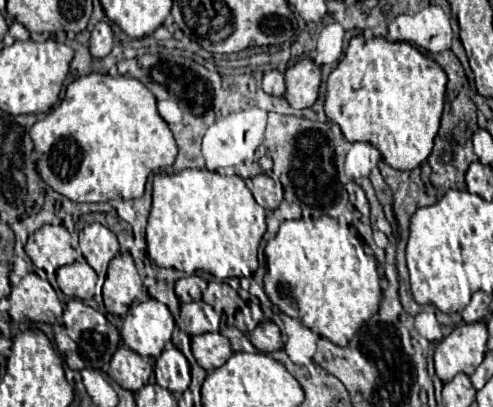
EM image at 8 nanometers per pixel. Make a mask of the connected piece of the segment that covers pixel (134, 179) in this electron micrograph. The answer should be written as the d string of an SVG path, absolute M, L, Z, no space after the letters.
M90 73L72 81L60 105L56 105L42 121L34 123L30 137L34 141L42 179L54 191L76 203L142 197L148 175L158 171L160 167L172 165L178 153L166 121L156 111L156 97L148 87L128 75L110 77L102 73Z

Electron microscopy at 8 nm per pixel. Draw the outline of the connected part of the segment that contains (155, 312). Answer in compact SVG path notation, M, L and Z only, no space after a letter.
M156 299L134 305L122 325L122 341L142 357L158 357L170 341L174 319L168 307Z

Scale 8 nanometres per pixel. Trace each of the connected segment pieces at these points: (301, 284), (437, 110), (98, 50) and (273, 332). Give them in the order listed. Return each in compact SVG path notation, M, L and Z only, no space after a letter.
M322 215L318 219L294 219L284 221L274 239L266 243L264 249L268 271L264 275L264 291L270 301L286 315L298 319L308 329L330 339L332 343L346 347L354 333L366 323L380 305L382 289L376 271L374 255L366 255L364 241L349 226L340 225L334 217Z
M358 35L350 39L344 59L330 73L326 87L324 113L328 121L342 129L342 135L348 141L372 143L382 153L382 159L394 169L416 169L422 161L426 161L440 127L446 89L446 73L432 57L420 53L410 43L392 43L384 41L384 37L366 39L364 35Z
M96 23L90 35L90 53L92 57L106 57L112 51L114 35L108 23Z
M272 321L258 323L256 329L250 333L250 341L262 353L274 353L274 351L282 349L282 345L284 345L280 329Z

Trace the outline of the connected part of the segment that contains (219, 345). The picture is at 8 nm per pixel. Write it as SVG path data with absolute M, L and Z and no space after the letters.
M202 333L200 337L192 337L190 343L198 365L204 367L208 373L222 367L232 355L230 341L220 333Z

